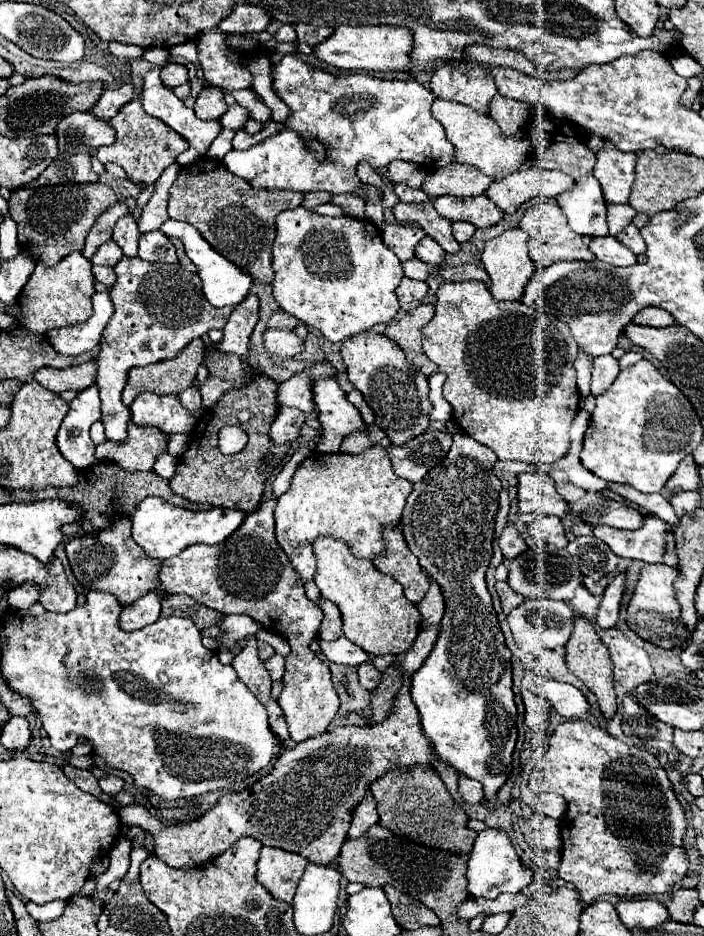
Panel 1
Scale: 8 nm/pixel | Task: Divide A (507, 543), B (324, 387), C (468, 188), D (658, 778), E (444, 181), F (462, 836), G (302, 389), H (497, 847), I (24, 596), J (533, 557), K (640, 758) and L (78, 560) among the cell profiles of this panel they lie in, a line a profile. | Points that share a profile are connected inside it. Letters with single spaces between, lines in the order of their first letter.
A
B
C E
D K
F
G
H
I
J
L

